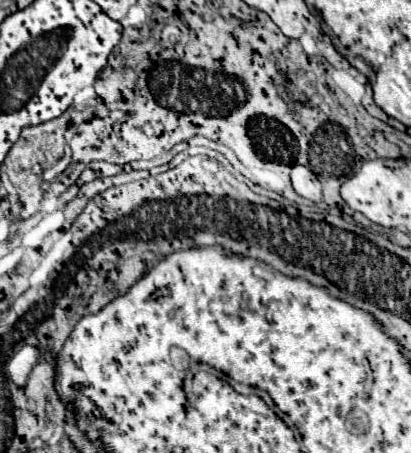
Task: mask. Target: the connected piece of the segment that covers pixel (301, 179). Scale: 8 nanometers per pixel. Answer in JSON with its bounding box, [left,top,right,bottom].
[291,164,323,204]

